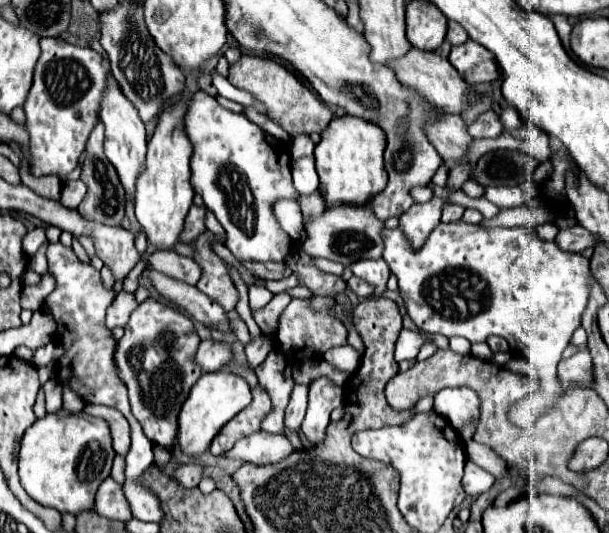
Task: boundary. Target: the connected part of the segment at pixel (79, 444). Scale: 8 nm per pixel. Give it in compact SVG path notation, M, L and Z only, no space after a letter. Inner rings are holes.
M59 410L25 430L19 450L19 476L25 492L29 492L33 500L59 512L77 514L93 508L95 492L109 476L113 458L111 430L103 418L95 418L83 410L77 414Z

